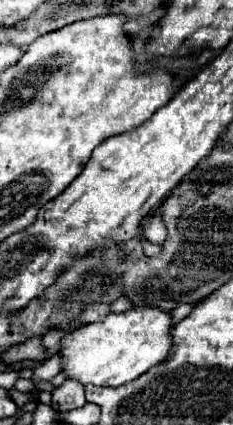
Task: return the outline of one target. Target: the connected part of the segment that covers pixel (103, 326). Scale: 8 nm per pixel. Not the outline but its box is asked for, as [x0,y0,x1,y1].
[62,308,172,386]

